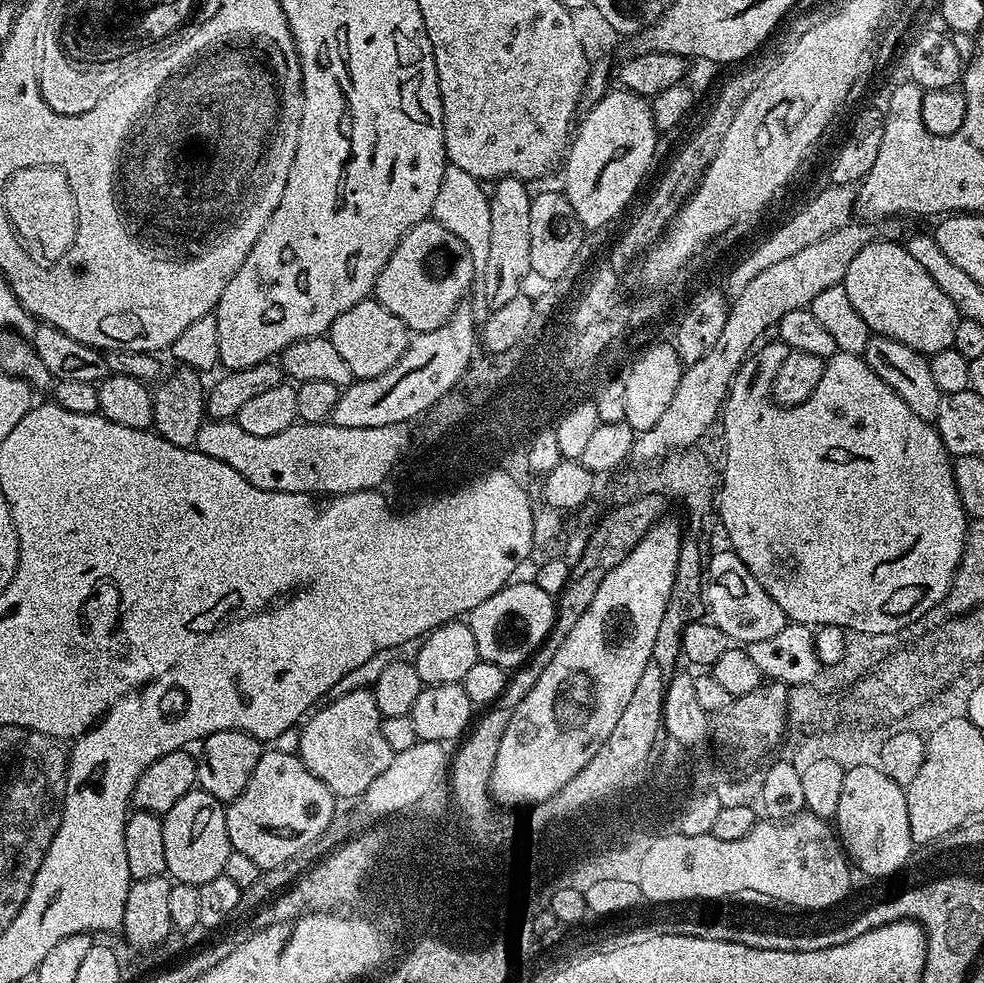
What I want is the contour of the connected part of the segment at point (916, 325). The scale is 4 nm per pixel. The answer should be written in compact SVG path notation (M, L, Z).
M880 238L858 250L854 262L850 262L850 270L846 270L843 285L846 294L850 294L850 302L854 302L854 310L862 314L875 335L889 336L925 354L955 345L958 313L954 302L910 258L903 243L891 244Z

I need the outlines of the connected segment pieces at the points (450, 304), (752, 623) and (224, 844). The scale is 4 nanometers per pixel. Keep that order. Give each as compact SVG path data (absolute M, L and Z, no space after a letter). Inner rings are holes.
M438 221L418 222L398 242L376 279L374 298L413 333L438 330L451 318L472 284L472 255Z
M731 550L716 552L712 557L707 557L703 565L701 594L707 619L715 628L722 630L722 634L728 636L736 632L737 645L747 646L772 638L786 625L783 610L768 597L766 590L762 590L757 580L750 579L743 562Z
M203 790L187 792L162 816L162 842L166 846L167 875L178 884L205 884L224 874L226 858L233 852L226 830L226 808Z

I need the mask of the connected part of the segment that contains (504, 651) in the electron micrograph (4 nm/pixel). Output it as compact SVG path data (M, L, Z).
M533 582L516 583L505 584L502 590L498 590L490 598L486 598L486 602L474 606L474 610L469 612L466 617L466 623L474 634L474 642L478 646L480 659L494 662L505 670L519 669L531 657L532 653L544 643L544 639L552 629L552 622L556 619L556 605L553 596L540 590Z

